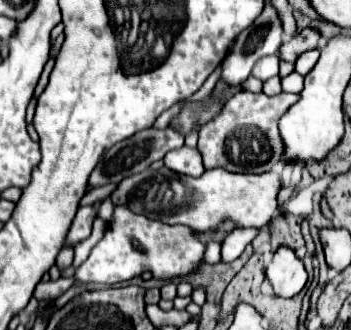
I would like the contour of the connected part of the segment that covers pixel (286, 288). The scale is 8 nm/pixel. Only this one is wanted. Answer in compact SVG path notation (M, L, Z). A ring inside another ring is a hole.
M284 246L278 248L278 252L272 256L266 268L266 278L270 280L276 296L292 298L306 286L308 274L304 270L302 260L298 260L294 252Z

